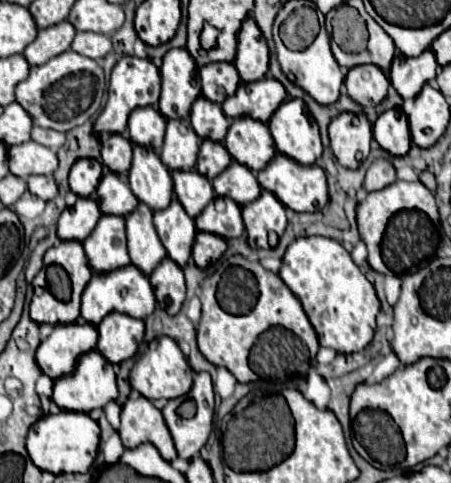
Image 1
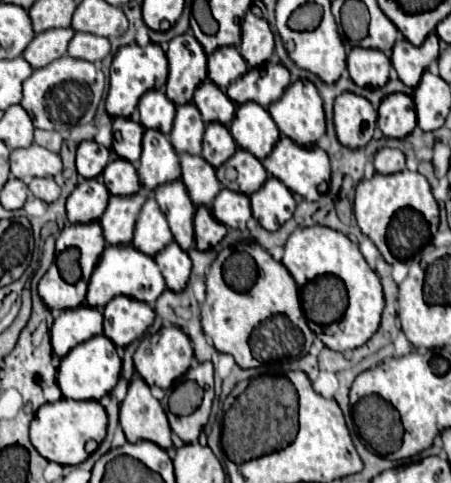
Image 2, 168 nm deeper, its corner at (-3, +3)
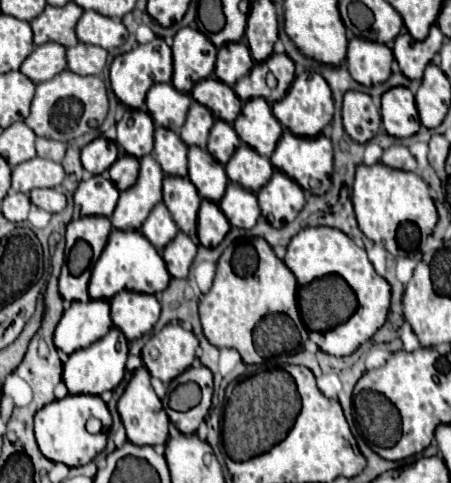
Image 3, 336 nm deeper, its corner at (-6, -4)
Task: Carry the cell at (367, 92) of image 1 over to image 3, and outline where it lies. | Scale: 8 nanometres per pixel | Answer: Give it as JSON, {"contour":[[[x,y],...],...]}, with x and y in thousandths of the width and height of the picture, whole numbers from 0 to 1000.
{"contour":[[[785,79],[772,87],[772,149],[803,178],[847,174],[865,161],[869,104],[856,91]]]}

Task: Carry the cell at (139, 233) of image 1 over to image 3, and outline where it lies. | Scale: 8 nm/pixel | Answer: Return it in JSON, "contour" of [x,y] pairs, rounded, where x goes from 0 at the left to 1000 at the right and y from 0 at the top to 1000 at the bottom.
{"contour":[[[355,418],[341,427],[333,447],[324,451],[310,480],[324,489],[324,497],[346,518],[359,518],[364,505],[373,505],[373,497],[381,497],[381,489],[390,489],[390,480],[399,480],[399,472],[381,455],[381,443],[373,439],[373,431]]]}

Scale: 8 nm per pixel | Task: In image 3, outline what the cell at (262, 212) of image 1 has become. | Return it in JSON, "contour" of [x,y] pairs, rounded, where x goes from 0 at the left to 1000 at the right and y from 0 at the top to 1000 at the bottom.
{"contour":[[[612,352],[594,381],[568,402],[581,447],[608,468],[625,472],[647,460],[674,431],[674,393],[630,356]]]}

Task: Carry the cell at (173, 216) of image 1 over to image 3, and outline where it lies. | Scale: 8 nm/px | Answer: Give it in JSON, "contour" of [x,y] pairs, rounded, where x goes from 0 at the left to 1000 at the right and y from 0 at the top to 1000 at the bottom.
{"contour":[[[364,364],[359,402],[364,402],[364,422],[373,427],[395,472],[404,480],[417,480],[417,489],[435,493],[439,431],[443,431],[448,414],[443,414],[430,381],[417,369]]]}

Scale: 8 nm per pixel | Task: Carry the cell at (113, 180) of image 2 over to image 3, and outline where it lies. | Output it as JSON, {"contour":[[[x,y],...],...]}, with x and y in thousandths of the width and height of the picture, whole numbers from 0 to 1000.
{"contour":[[[271,319],[271,323],[257,331],[257,340],[244,344],[239,360],[244,360],[244,373],[257,381],[257,389],[271,398],[271,393],[293,389],[293,381],[302,381],[306,352],[310,352],[306,331],[293,327],[293,323]]]}

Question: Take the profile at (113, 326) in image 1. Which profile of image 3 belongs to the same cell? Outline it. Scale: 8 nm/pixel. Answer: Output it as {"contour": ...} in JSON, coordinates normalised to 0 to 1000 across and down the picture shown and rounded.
{"contour":[[[275,600],[244,621],[244,654],[248,671],[293,708],[341,679],[355,654],[355,629],[346,613]]]}

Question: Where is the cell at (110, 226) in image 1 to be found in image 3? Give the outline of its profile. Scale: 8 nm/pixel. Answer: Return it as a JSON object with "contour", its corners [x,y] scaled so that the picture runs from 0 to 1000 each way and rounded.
{"contour":[[[337,319],[310,331],[310,360],[293,389],[266,398],[262,422],[244,460],[257,476],[306,476],[328,451],[333,435],[359,414],[359,369],[350,335]]]}

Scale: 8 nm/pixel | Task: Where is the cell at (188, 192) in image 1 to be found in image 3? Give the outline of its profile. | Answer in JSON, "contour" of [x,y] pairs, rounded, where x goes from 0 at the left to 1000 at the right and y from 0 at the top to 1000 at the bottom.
{"contour":[[[435,302],[417,306],[417,369],[435,385],[443,410],[466,418],[488,418],[506,385],[497,344],[457,311],[443,311]]]}

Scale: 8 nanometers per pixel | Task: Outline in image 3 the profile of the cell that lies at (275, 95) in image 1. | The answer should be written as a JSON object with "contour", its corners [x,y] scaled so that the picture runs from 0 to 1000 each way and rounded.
{"contour":[[[603,112],[594,124],[568,133],[541,161],[519,178],[532,207],[585,203],[594,211],[616,211],[639,190],[652,166],[652,128],[634,112]]]}

